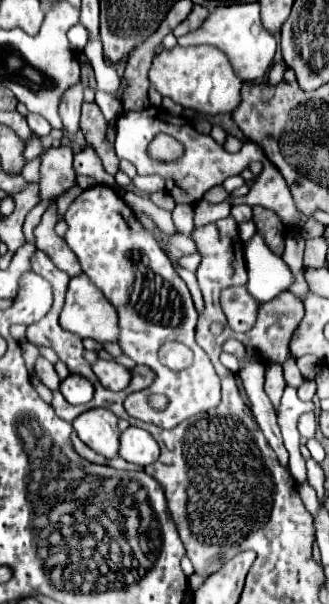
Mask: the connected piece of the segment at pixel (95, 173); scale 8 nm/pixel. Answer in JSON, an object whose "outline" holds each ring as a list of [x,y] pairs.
{"outline":[[[91,145],[75,155],[75,173],[95,177],[97,183],[103,183],[107,187],[113,187],[115,183],[115,177],[103,169],[103,163],[99,161],[99,155],[95,155],[95,149],[91,149]]]}

